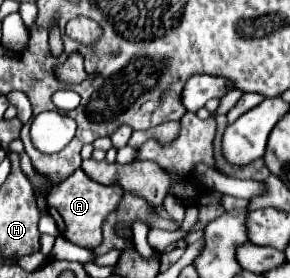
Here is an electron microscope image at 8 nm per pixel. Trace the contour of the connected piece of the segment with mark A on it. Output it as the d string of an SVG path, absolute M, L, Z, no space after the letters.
M77 169L69 179L65 179L61 185L55 185L47 193L47 211L57 221L59 233L81 247L95 247L101 241L103 221L107 219L107 213L115 211L115 205L119 205L123 197L123 189L115 189L109 185L99 185L93 179L87 179L87 175Z

